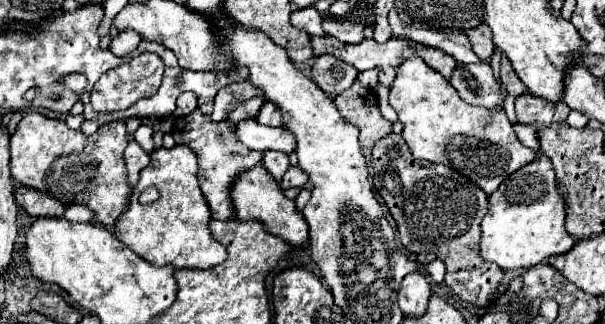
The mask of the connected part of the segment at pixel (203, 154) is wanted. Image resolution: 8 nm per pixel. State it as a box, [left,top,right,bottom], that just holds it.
[173,110,263,220]

